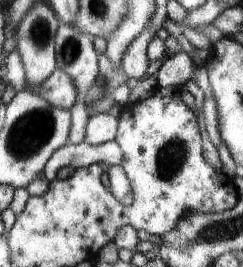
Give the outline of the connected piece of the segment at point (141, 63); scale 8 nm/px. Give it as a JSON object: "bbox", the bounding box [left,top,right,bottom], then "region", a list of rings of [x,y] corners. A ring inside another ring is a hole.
{"bbox":[123,24,157,78],"region":[[[149,24],[133,42],[131,46],[127,48],[125,56],[123,56],[123,66],[129,74],[129,78],[143,78],[147,76],[147,68],[151,64],[149,60],[149,46],[151,42],[157,38],[157,28],[153,24]]]}

